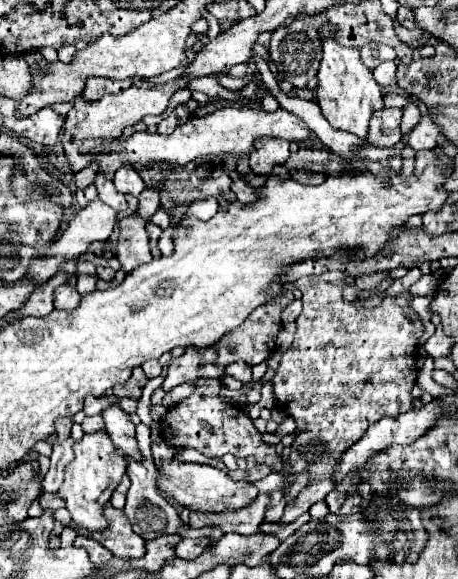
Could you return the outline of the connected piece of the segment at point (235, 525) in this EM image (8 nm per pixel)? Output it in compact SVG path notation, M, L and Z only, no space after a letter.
M259 492L255 500L251 500L247 506L237 510L225 510L215 514L199 514L191 512L191 528L221 528L223 532L237 532L237 534L255 534L259 532L259 526L265 518L265 510L269 504L269 492Z

